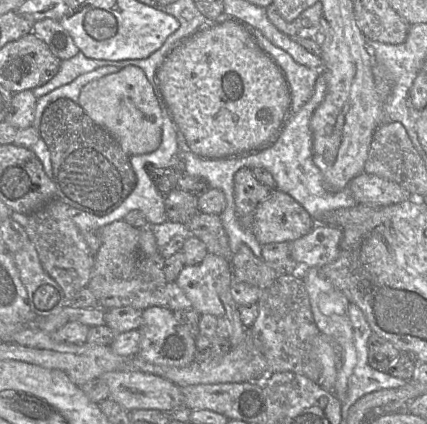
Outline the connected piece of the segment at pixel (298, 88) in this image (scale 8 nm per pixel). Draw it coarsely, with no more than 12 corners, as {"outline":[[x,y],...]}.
{"outline":[[260,31],[259,47],[283,73],[291,93],[289,117],[313,95],[322,69],[297,63]]}

